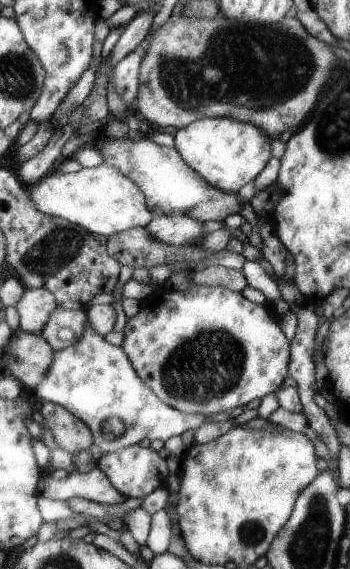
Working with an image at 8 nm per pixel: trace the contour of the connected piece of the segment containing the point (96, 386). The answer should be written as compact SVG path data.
M86 318L84 332L78 342L64 350L56 350L52 364L42 383L34 388L42 402L52 402L66 408L82 420L94 434L94 443L103 454L123 451L147 438L151 442L169 440L185 431L197 430L211 422L205 415L189 414L172 408L136 373L131 358L119 346L106 342Z

